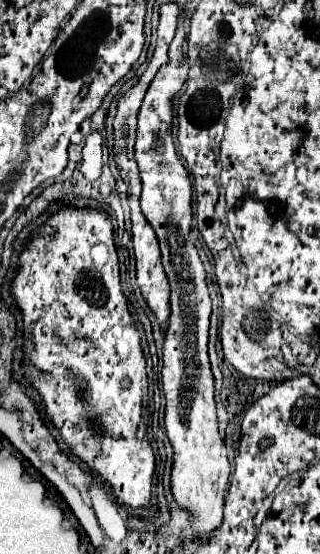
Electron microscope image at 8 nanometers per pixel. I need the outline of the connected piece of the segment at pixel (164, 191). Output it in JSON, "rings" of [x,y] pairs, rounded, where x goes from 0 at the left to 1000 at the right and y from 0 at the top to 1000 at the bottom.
{"rings":[[[566,31],[553,60],[528,81],[528,114],[516,114],[472,146],[459,171],[441,186],[428,211],[428,258],[422,287],[434,298],[447,348],[441,381],[491,421],[509,482],[534,511],[534,576],[509,623],[509,670],[503,691],[516,706],[516,774],[541,803],[541,850],[534,886],[547,904],[603,926],[603,958],[647,969],[697,940],[697,897],[722,839],[709,829],[703,800],[684,785],[678,735],[672,735],[672,688],[653,655],[653,572],[659,540],[641,511],[634,475],[616,453],[584,453],[584,424],[597,417],[597,327],[553,280],[522,280],[522,251],[534,247],[541,193],[534,179],[566,164],[584,146],[591,114],[572,96],[578,34]]]}

